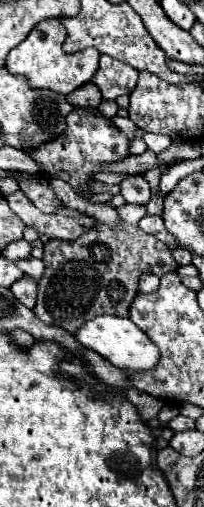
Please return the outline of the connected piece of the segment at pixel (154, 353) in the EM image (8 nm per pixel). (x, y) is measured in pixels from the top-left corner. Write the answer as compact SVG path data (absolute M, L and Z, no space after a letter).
M101 314L95 316L93 320L85 322L77 332L77 340L89 348L101 354L105 360L109 360L117 368L129 368L129 370L149 370L157 364L159 360L159 350L157 346L127 318L127 316L113 316L113 314Z

